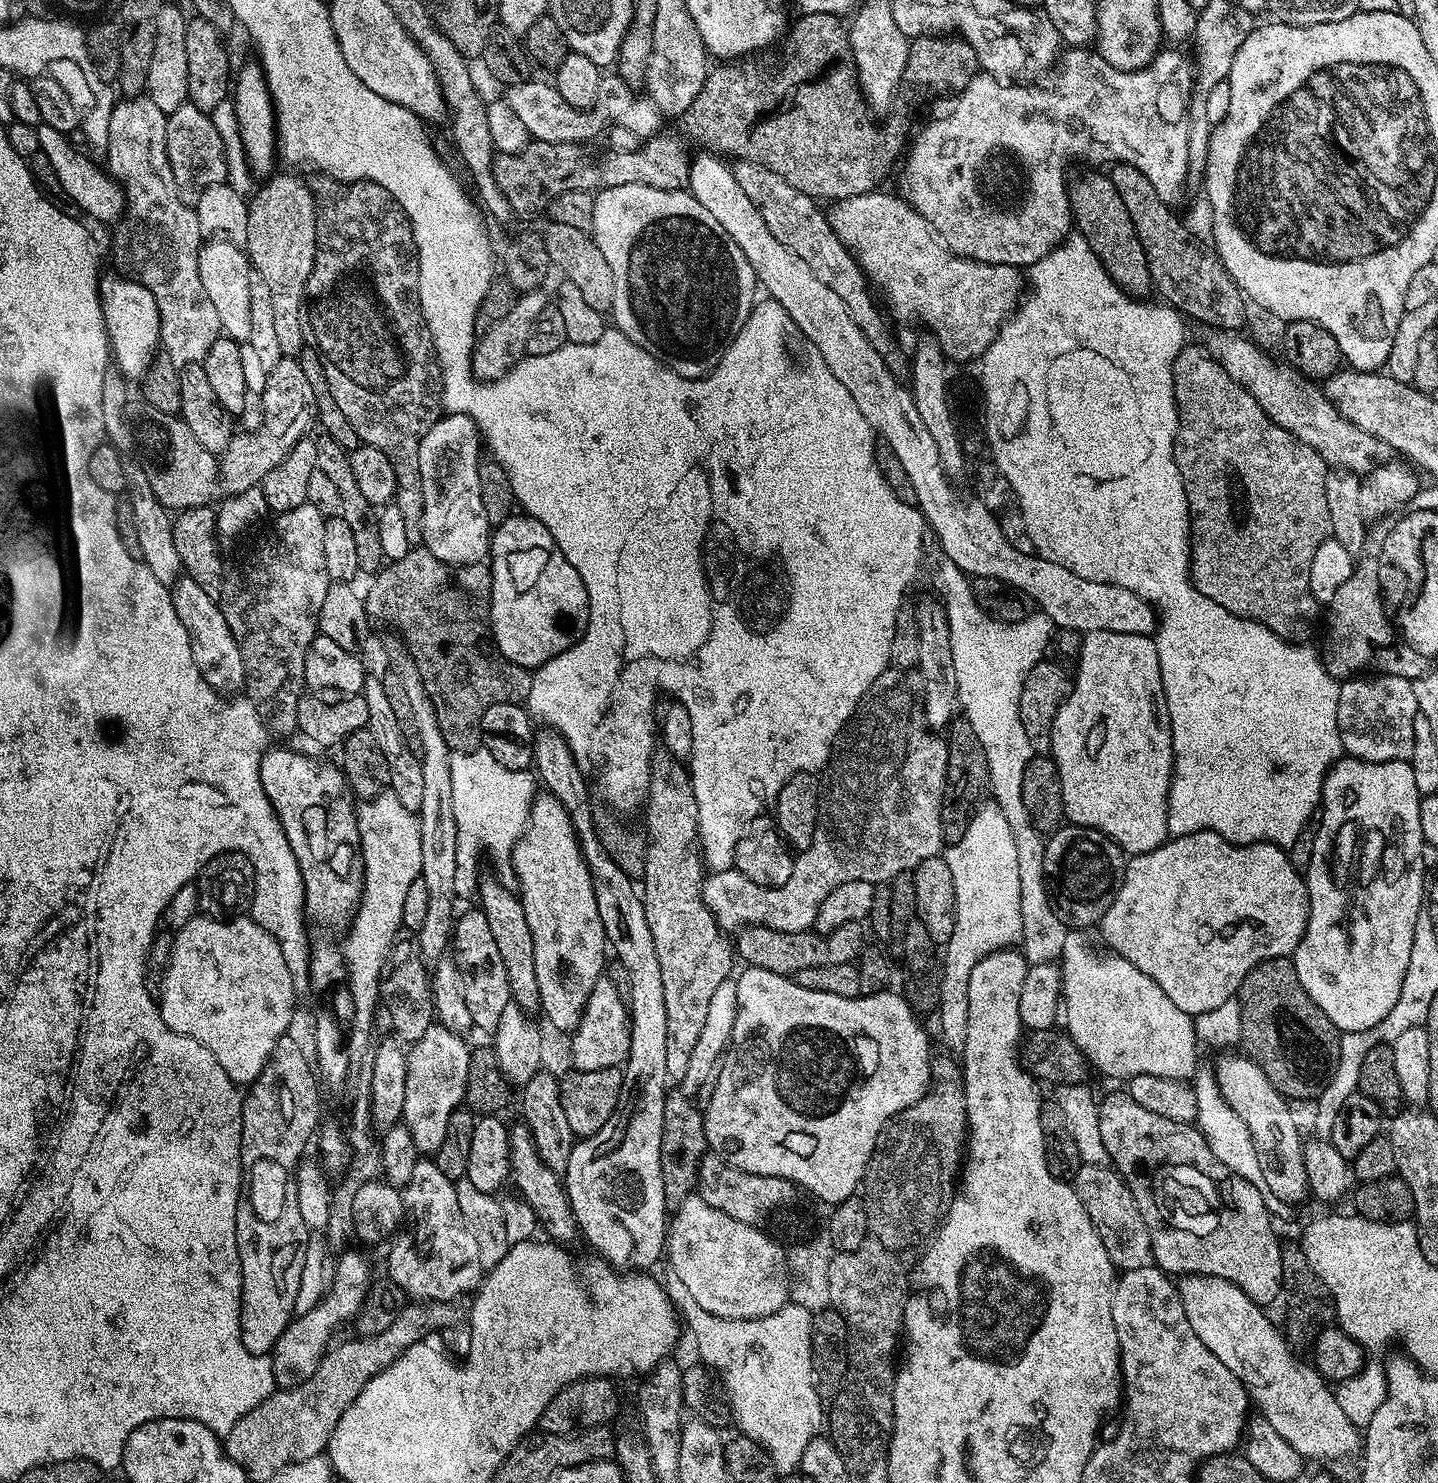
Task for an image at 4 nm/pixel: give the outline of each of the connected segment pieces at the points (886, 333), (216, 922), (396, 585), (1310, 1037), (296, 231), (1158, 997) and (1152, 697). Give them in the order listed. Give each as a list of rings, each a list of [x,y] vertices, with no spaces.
[[[736,160],[731,165],[731,170],[738,186],[746,190],[746,198],[750,198],[750,202],[754,202],[754,206],[762,214],[762,222],[766,222],[770,234],[774,234],[778,242],[794,250],[794,254],[798,254],[798,258],[802,258],[802,262],[806,262],[806,266],[810,266],[810,270],[814,270],[814,274],[818,274],[818,278],[826,282],[826,286],[829,286],[843,300],[850,311],[850,318],[858,322],[862,334],[866,334],[870,346],[874,346],[874,350],[882,354],[890,371],[897,374],[903,373],[903,368],[904,371],[906,368],[905,353],[903,356],[896,349],[896,340],[892,337],[883,314],[879,312],[868,290],[870,284],[867,275],[857,263],[855,256],[833,233],[833,228],[828,225],[828,217],[822,211],[821,205],[811,196],[802,194],[802,190],[794,190],[794,186],[790,186],[786,178],[774,174],[774,170],[761,164]]]
[[[244,914],[228,919],[194,915],[175,933],[175,938],[164,987],[160,990],[160,1017],[170,1030],[186,1034],[186,1038],[194,1038],[194,1042],[202,1042],[202,1046],[218,1058],[218,1066],[226,1070],[236,1085],[251,1086],[258,1074],[262,1074],[274,1046],[278,1046],[280,1039],[289,1031],[292,1007],[298,996],[278,942],[269,932],[262,930],[254,918]]]
[[[412,546],[409,547],[406,558],[398,558],[397,560],[385,563],[380,571],[371,577],[371,580],[372,585],[369,586],[368,592],[366,591],[366,595],[364,596],[364,605],[368,611],[369,621],[376,622],[376,620],[381,620],[382,623],[389,624],[392,627],[389,629],[394,630],[395,635],[404,641],[404,647],[407,648],[410,658],[414,662],[414,666],[418,668],[418,674],[422,678],[422,686],[434,706],[434,714],[438,718],[438,730],[442,730],[446,746],[456,754],[476,751],[477,748],[481,747],[484,739],[484,732],[480,729],[482,726],[482,714],[486,714],[486,710],[490,710],[490,706],[498,706],[499,704],[523,705],[527,701],[528,695],[530,694],[530,686],[532,685],[532,672],[506,659],[496,649],[492,639],[491,567],[487,563],[447,564],[438,558],[434,558],[434,554],[430,554],[427,548],[423,546]]]
[[[1279,956],[1254,966],[1242,982],[1238,999],[1242,1024],[1238,1044],[1243,1055],[1259,1066],[1281,1096],[1292,1102],[1315,1101],[1338,1066],[1342,1033],[1302,990],[1291,959]]]
[[[290,175],[267,177],[261,183],[264,185],[250,196],[246,238],[242,244],[259,283],[270,290],[280,353],[286,358],[296,358],[306,346],[306,293],[316,261],[316,200],[299,175]]]
[[[1070,930],[1066,934],[1066,943],[1062,946],[1062,954],[1058,961],[1062,978],[1062,1020],[1066,1025],[1068,1037],[1084,1052],[1089,1065],[1096,1068],[1104,1076],[1113,1076],[1121,1082],[1138,1074],[1154,1074],[1154,1078],[1170,1078],[1171,1080],[1188,1080],[1197,1071],[1196,1048],[1198,1041],[1195,1034],[1193,1017],[1187,1016],[1166,994],[1162,994],[1162,986],[1154,982],[1138,966],[1134,966],[1126,958],[1115,954],[1103,956],[1100,952],[1092,952],[1092,940],[1080,930]]]
[[[1090,632],[1083,637],[1080,658],[1074,668],[1074,683],[1054,718],[1050,755],[1058,766],[1064,814],[1071,823],[1104,832],[1129,857],[1146,854],[1169,839],[1172,731],[1158,650],[1152,636]]]

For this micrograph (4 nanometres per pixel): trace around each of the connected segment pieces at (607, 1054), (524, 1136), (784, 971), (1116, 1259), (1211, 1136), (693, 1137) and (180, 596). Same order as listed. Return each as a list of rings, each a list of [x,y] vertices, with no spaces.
[[[606,978],[596,981],[584,1010],[580,1014],[580,1025],[571,1033],[572,1065],[578,1072],[586,1070],[606,1070],[623,1065],[628,1057],[630,1034],[628,1033],[628,1009],[626,1001],[614,990]]]
[[[523,1122],[512,1124],[508,1129],[508,1142],[510,1148],[510,1162],[512,1163],[512,1170],[510,1173],[511,1183],[516,1183],[518,1191],[524,1195],[526,1203],[532,1207],[534,1215],[540,1219],[540,1224],[544,1227],[543,1235],[549,1241],[555,1242],[561,1246],[568,1246],[575,1236],[578,1236],[578,1229],[576,1227],[576,1215],[572,1213],[572,1207],[568,1201],[568,1189],[564,1187],[564,1181],[557,1173],[550,1170],[550,1166],[546,1166],[546,1162],[542,1162],[542,1158],[538,1158],[538,1150],[534,1146],[534,1138],[530,1134],[528,1125]]]
[[[846,922],[846,926],[838,926],[838,930],[830,930],[829,932],[818,932],[815,930],[783,932],[782,930],[770,930],[770,926],[749,924],[748,927],[739,929],[735,933],[734,952],[739,959],[741,956],[745,960],[743,963],[749,968],[770,970],[779,976],[792,978],[795,977],[798,970],[807,970],[810,966],[838,966],[839,964],[853,963],[865,947],[864,932],[866,936],[865,925],[860,922]]]
[[[1081,1163],[1074,1187],[1086,1214],[1090,1214],[1090,1222],[1094,1222],[1094,1230],[1098,1230],[1098,1238],[1102,1238],[1102,1246],[1106,1246],[1112,1267],[1120,1272],[1149,1267],[1153,1263],[1150,1230],[1120,1173],[1109,1165]]]
[[[1197,1071],[1194,1076],[1194,1087],[1198,1098],[1198,1114],[1194,1124],[1204,1135],[1204,1141],[1210,1146],[1212,1156],[1219,1164],[1226,1166],[1228,1171],[1238,1174],[1238,1178],[1246,1178],[1246,1182],[1250,1182],[1250,1186],[1258,1189],[1263,1196],[1263,1201],[1266,1202],[1268,1213],[1272,1215],[1273,1219],[1277,1221],[1288,1219],[1294,1212],[1293,1207],[1278,1198],[1266,1186],[1266,1178],[1262,1174],[1262,1166],[1258,1162],[1258,1154],[1254,1150],[1254,1138],[1250,1134],[1250,1130],[1246,1130],[1246,1122],[1242,1122],[1242,1118],[1238,1118],[1238,1114],[1234,1114],[1234,1110],[1220,1096],[1220,1087],[1216,1085],[1215,1075],[1211,1071]]]
[[[679,1090],[669,1091],[662,1106],[662,1186],[665,1205],[675,1206],[693,1195],[700,1159],[709,1151],[704,1136],[704,1113],[697,1101]]]
[[[187,578],[181,579],[171,589],[174,610],[186,626],[186,634],[190,638],[192,657],[202,674],[202,678],[215,692],[236,694],[244,688],[244,663],[242,650],[238,650],[238,642],[234,642],[234,634],[230,634],[230,626],[226,626],[226,618],[222,614],[219,603],[198,586],[198,582]]]

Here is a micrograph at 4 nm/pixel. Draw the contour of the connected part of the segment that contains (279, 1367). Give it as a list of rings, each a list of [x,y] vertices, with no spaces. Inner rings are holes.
[[[347,1252],[343,1253],[345,1254],[344,1268],[337,1270],[336,1277],[334,1275],[331,1277],[330,1287],[318,1304],[312,1310],[292,1319],[286,1326],[286,1330],[282,1330],[276,1345],[272,1347],[270,1355],[277,1389],[293,1388],[306,1382],[306,1378],[310,1378],[310,1374],[318,1370],[324,1353],[333,1343],[332,1335],[335,1334],[336,1327],[346,1323],[347,1320],[348,1323],[355,1321],[358,1310],[368,1293],[368,1287],[372,1285],[374,1273],[362,1253]]]

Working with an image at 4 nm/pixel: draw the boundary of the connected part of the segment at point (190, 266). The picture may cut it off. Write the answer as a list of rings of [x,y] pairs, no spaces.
[[[143,94],[136,97],[124,98],[116,102],[113,106],[113,113],[110,116],[109,142],[106,149],[108,155],[107,171],[115,178],[121,188],[124,190],[124,215],[120,217],[115,225],[116,233],[112,236],[112,260],[116,263],[115,271],[119,275],[138,282],[150,290],[150,294],[154,294],[154,302],[158,302],[158,314],[160,315],[160,342],[162,345],[163,355],[168,356],[178,366],[186,364],[199,364],[206,358],[206,354],[210,350],[210,346],[214,346],[214,342],[222,334],[220,327],[220,319],[218,318],[218,310],[214,310],[214,305],[210,303],[210,297],[206,294],[206,289],[202,286],[202,278],[198,275],[198,258],[200,257],[200,245],[202,243],[202,233],[200,231],[200,223],[198,222],[198,214],[195,207],[183,204],[178,194],[178,186],[174,182],[174,170],[170,170],[170,158],[166,154],[166,126],[168,118],[165,112],[158,110],[158,106],[154,106],[154,102],[150,102],[148,95]]]

